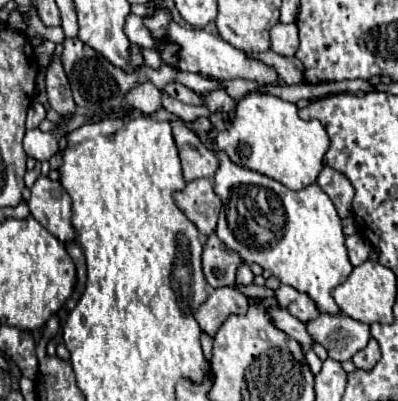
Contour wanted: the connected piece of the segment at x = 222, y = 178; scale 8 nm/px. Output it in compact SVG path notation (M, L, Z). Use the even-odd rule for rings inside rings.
M215 147L213 151L221 159L221 167L213 177L213 187L223 201L215 229L217 237L229 249L235 249L247 263L259 263L279 277L281 283L307 293L321 313L339 313L331 289L347 281L353 265L347 259L341 219L329 195L317 183L301 191L291 191L275 179L237 167Z

